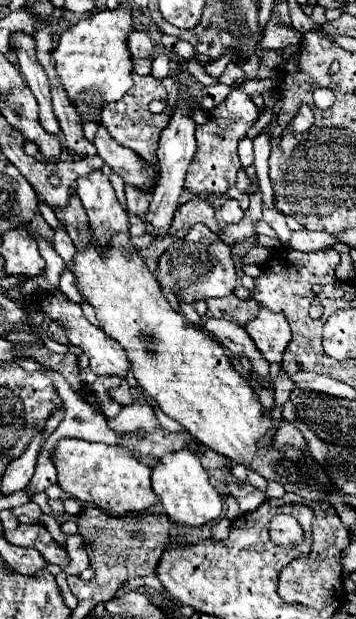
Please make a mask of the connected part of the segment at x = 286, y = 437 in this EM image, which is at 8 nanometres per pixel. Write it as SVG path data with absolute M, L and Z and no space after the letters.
M282 420L282 426L278 428L278 432L272 440L272 446L294 446L302 452L308 452L308 446L306 446L302 432L294 424L290 424L288 420Z

